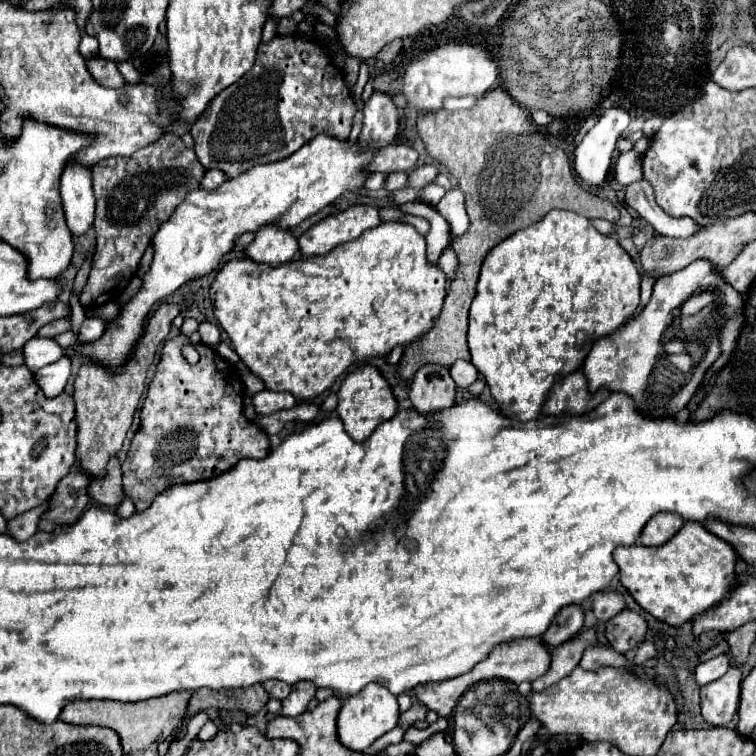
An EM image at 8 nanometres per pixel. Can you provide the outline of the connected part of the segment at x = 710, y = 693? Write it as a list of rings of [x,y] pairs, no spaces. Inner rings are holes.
[[[732,666],[724,676],[700,688],[701,714],[712,726],[726,726],[736,710],[740,700],[740,682],[742,672]]]

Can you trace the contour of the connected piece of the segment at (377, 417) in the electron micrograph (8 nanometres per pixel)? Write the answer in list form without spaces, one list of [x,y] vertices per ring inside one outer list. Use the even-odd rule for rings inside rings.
[[[374,366],[356,368],[352,374],[346,376],[346,380],[342,382],[342,386],[338,390],[336,414],[342,420],[348,436],[356,442],[364,442],[376,430],[376,426],[390,420],[396,414],[396,410],[398,410],[398,406],[396,406],[396,400],[392,396],[388,382]]]

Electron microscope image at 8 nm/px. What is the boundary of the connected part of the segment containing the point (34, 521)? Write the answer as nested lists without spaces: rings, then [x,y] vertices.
[[[42,504],[38,508],[32,508],[32,510],[16,516],[16,518],[12,518],[8,522],[8,536],[16,538],[18,542],[24,542],[30,536],[34,536],[36,530],[38,530],[38,520],[40,520],[38,516],[42,516],[44,510],[46,510],[46,504]]]

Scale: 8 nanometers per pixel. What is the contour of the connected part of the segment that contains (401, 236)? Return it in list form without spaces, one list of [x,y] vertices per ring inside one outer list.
[[[402,222],[380,224],[326,256],[292,260],[278,268],[258,266],[248,258],[230,260],[210,288],[214,316],[232,340],[240,360],[268,390],[290,392],[298,400],[310,400],[326,392],[340,374],[360,360],[386,356],[392,348],[422,338],[440,314],[444,296],[446,278],[438,266],[426,260],[424,236]]]

